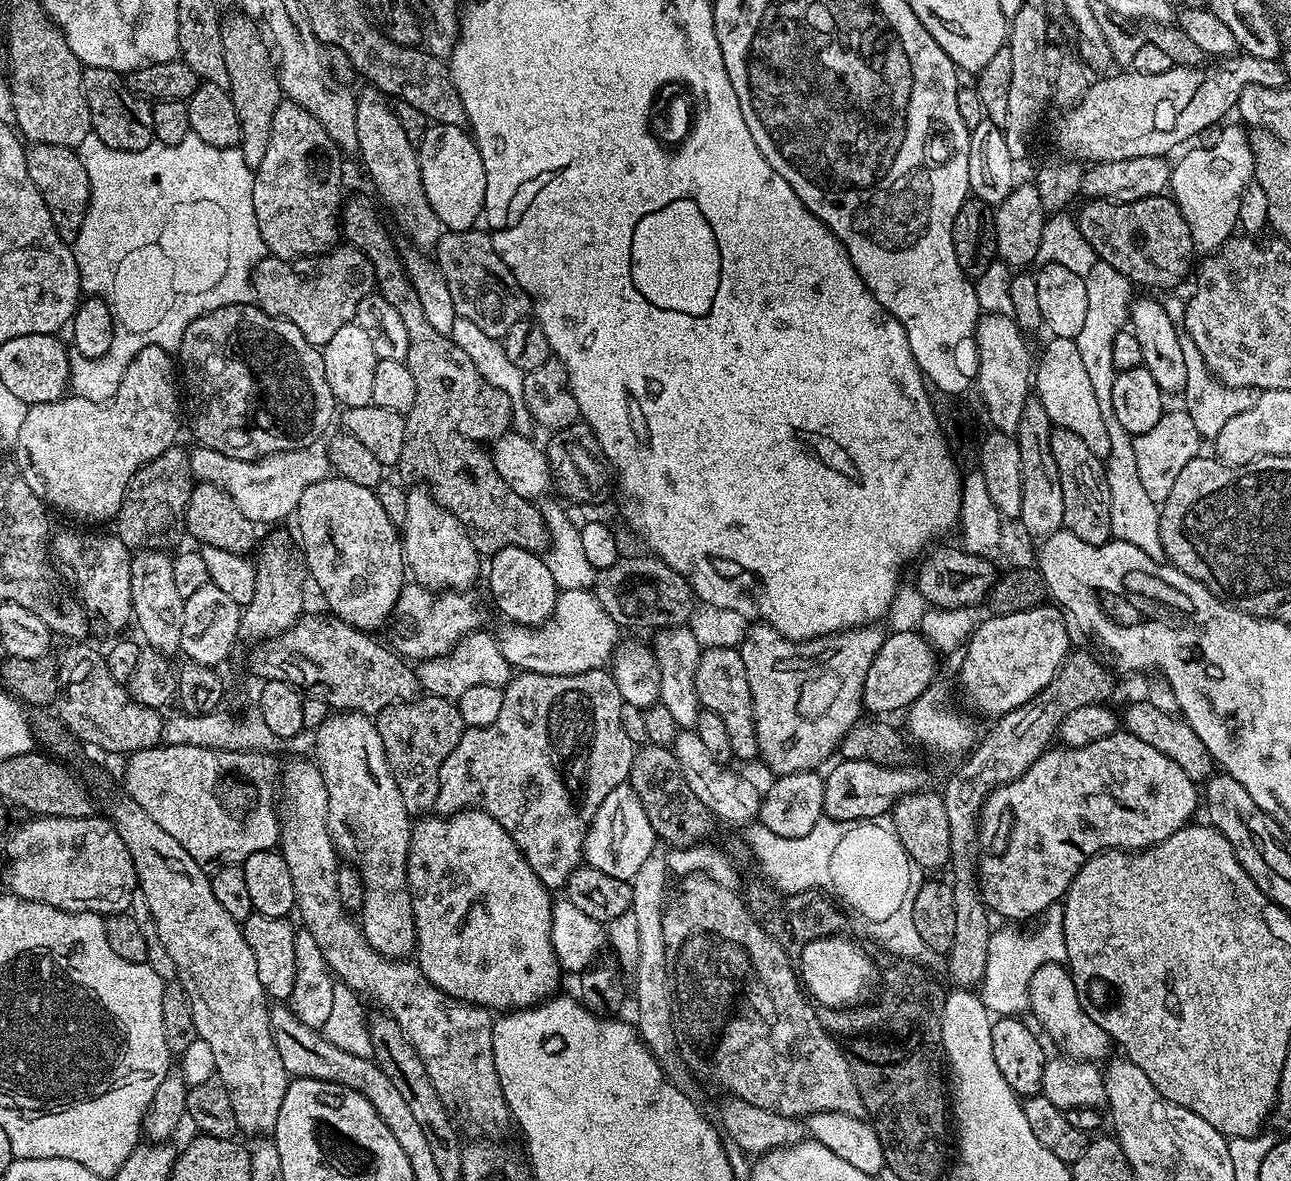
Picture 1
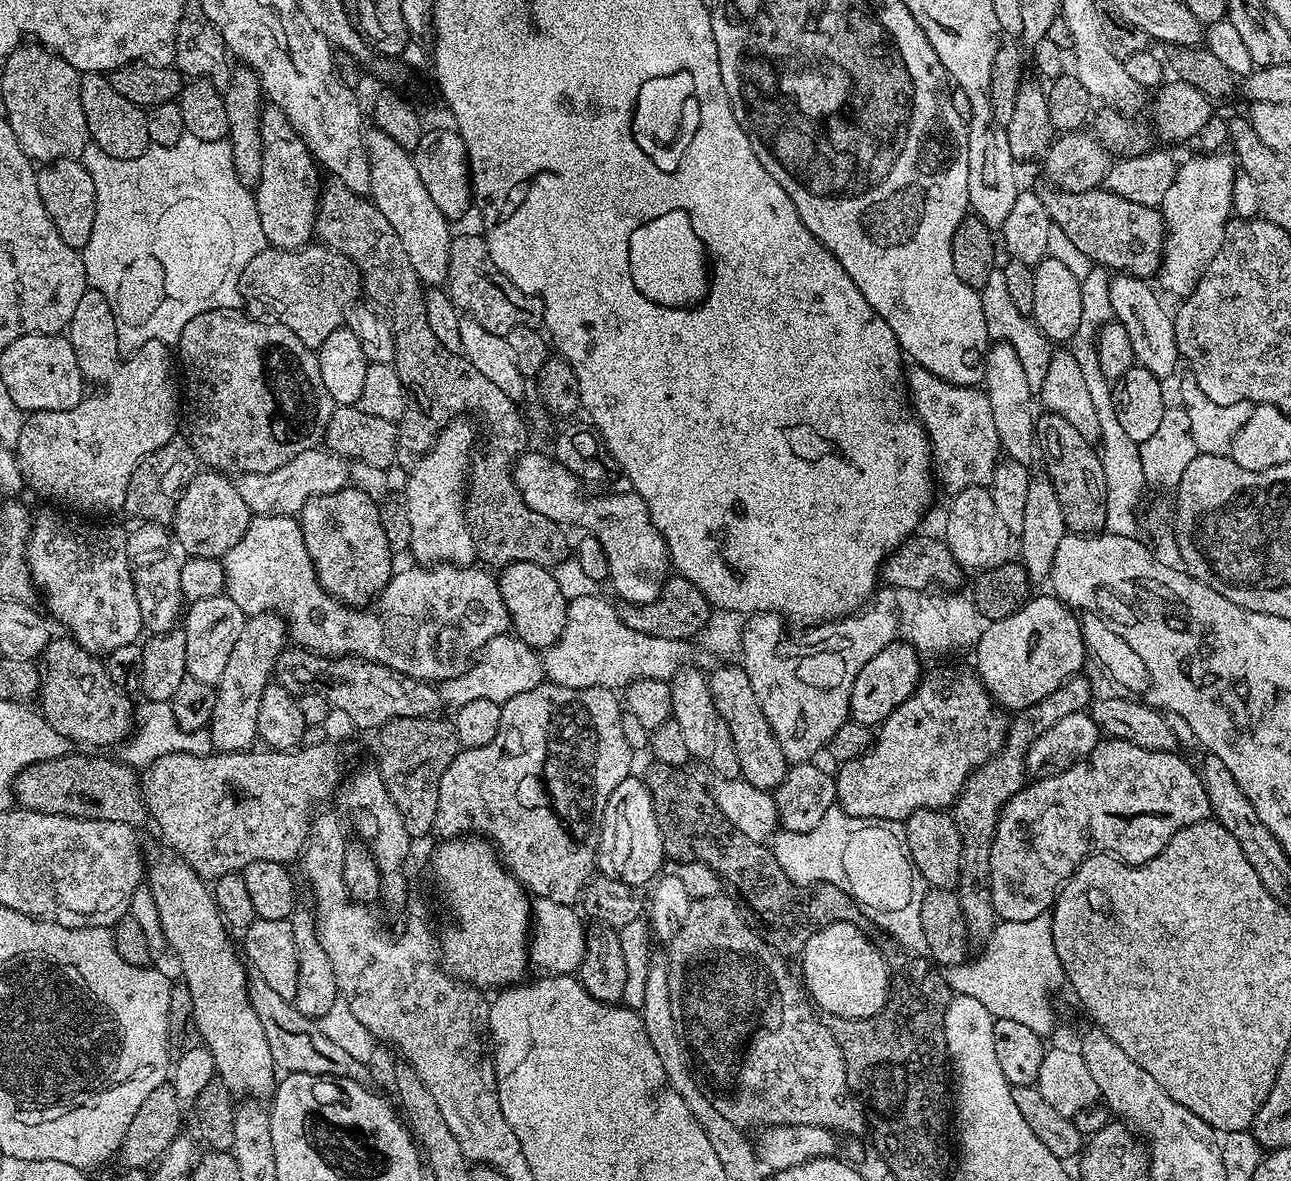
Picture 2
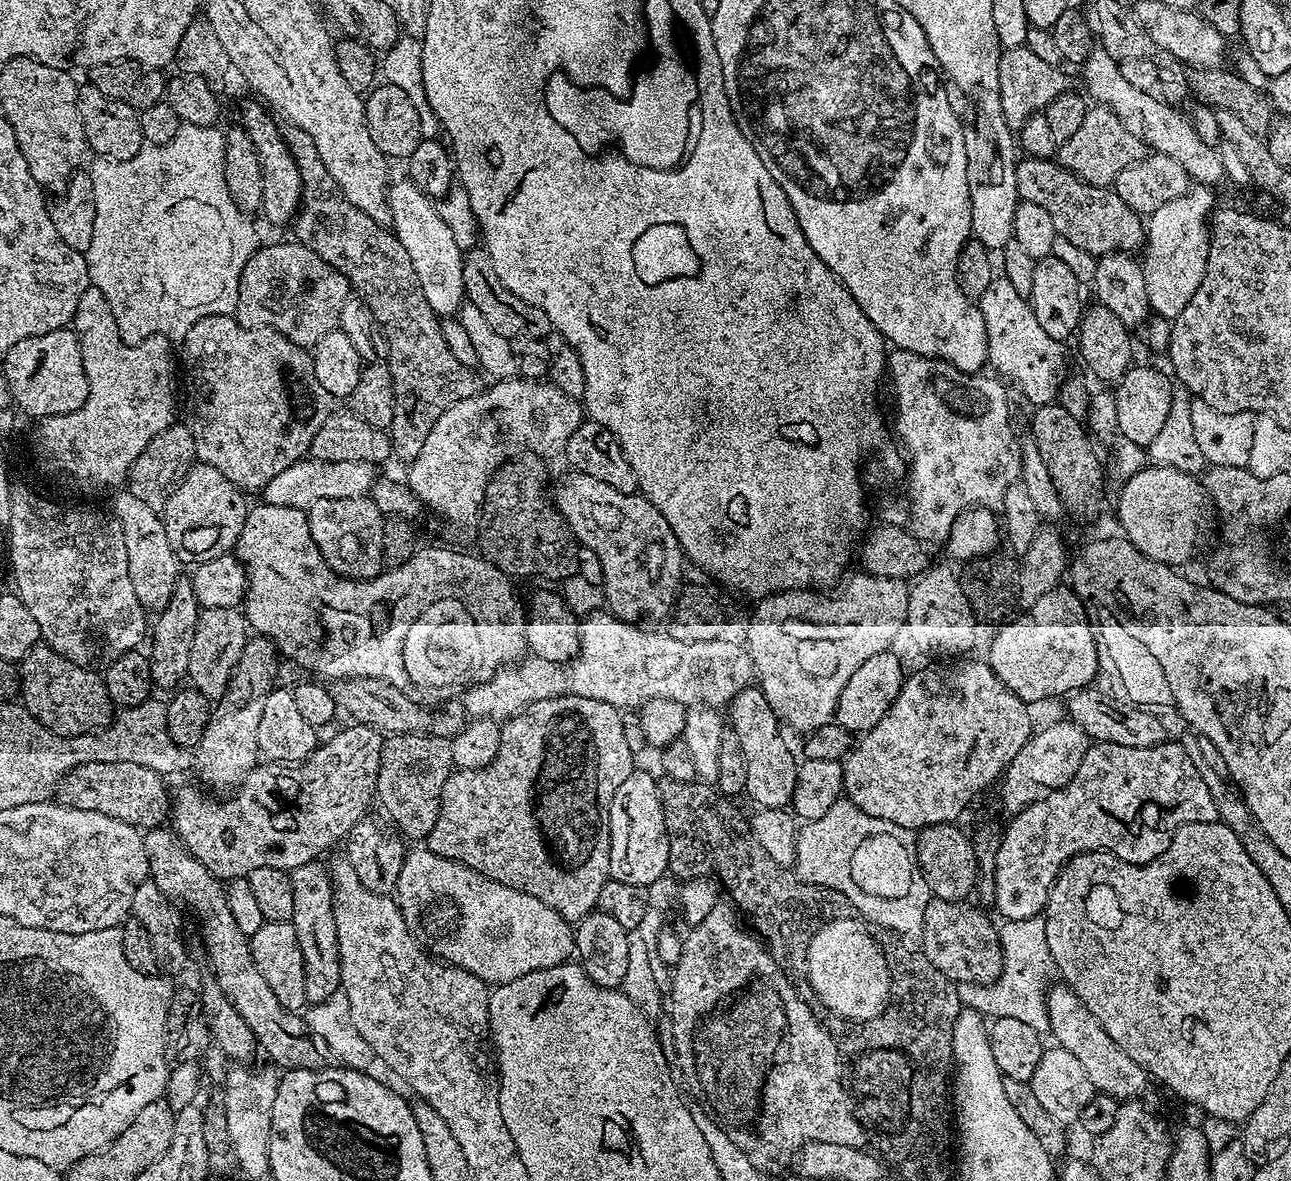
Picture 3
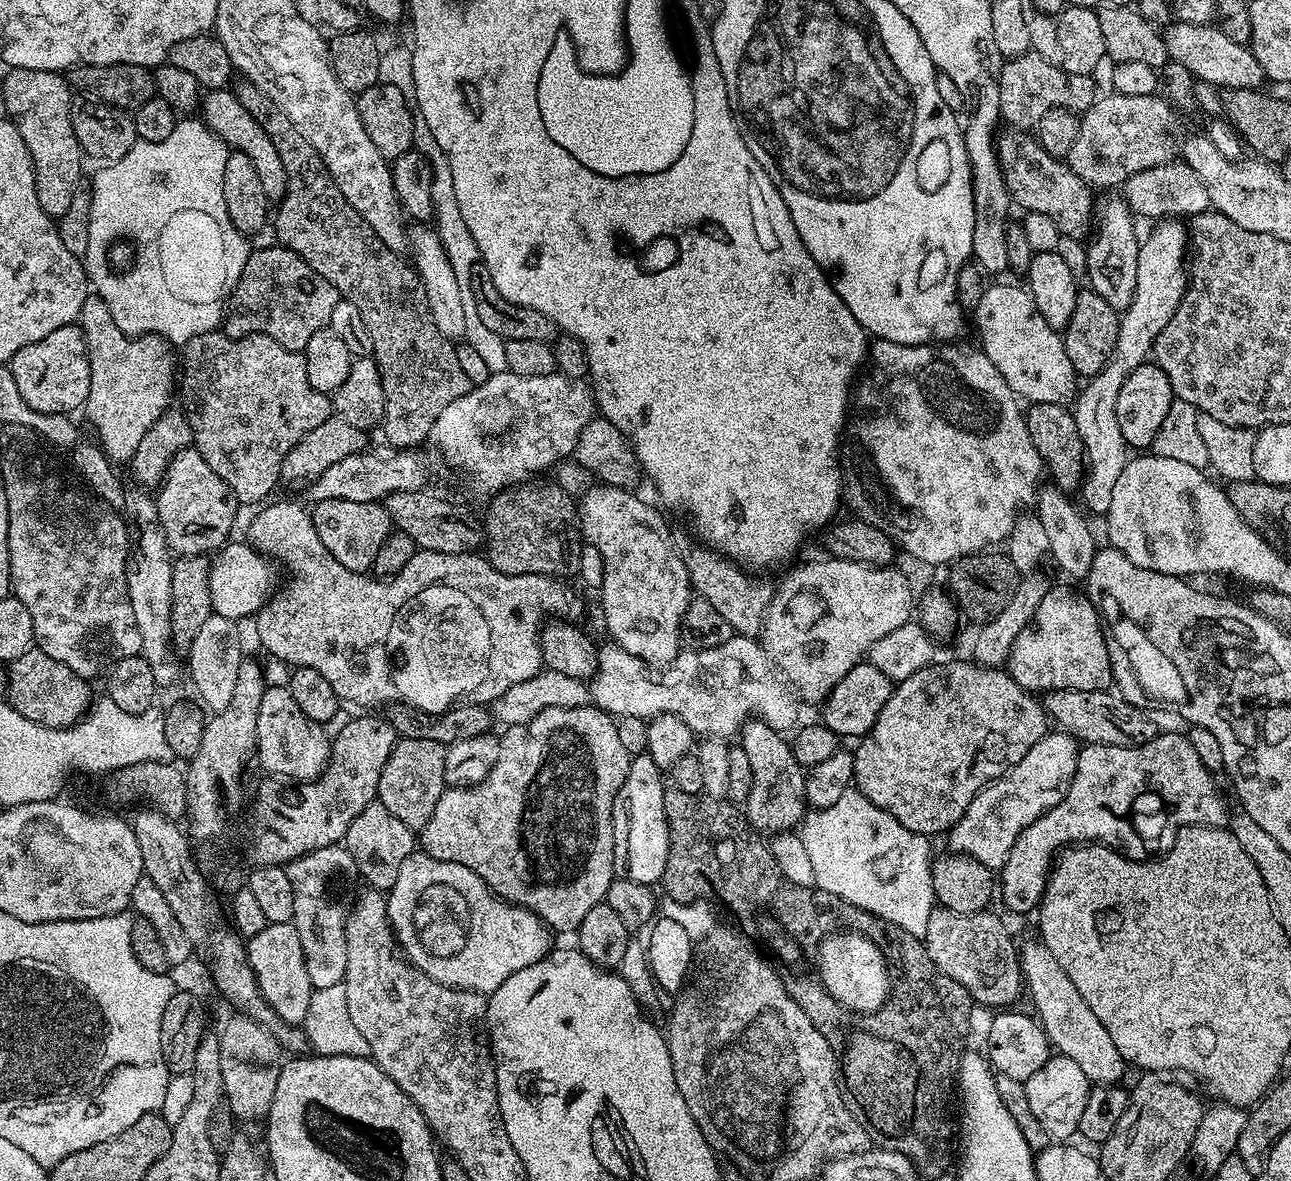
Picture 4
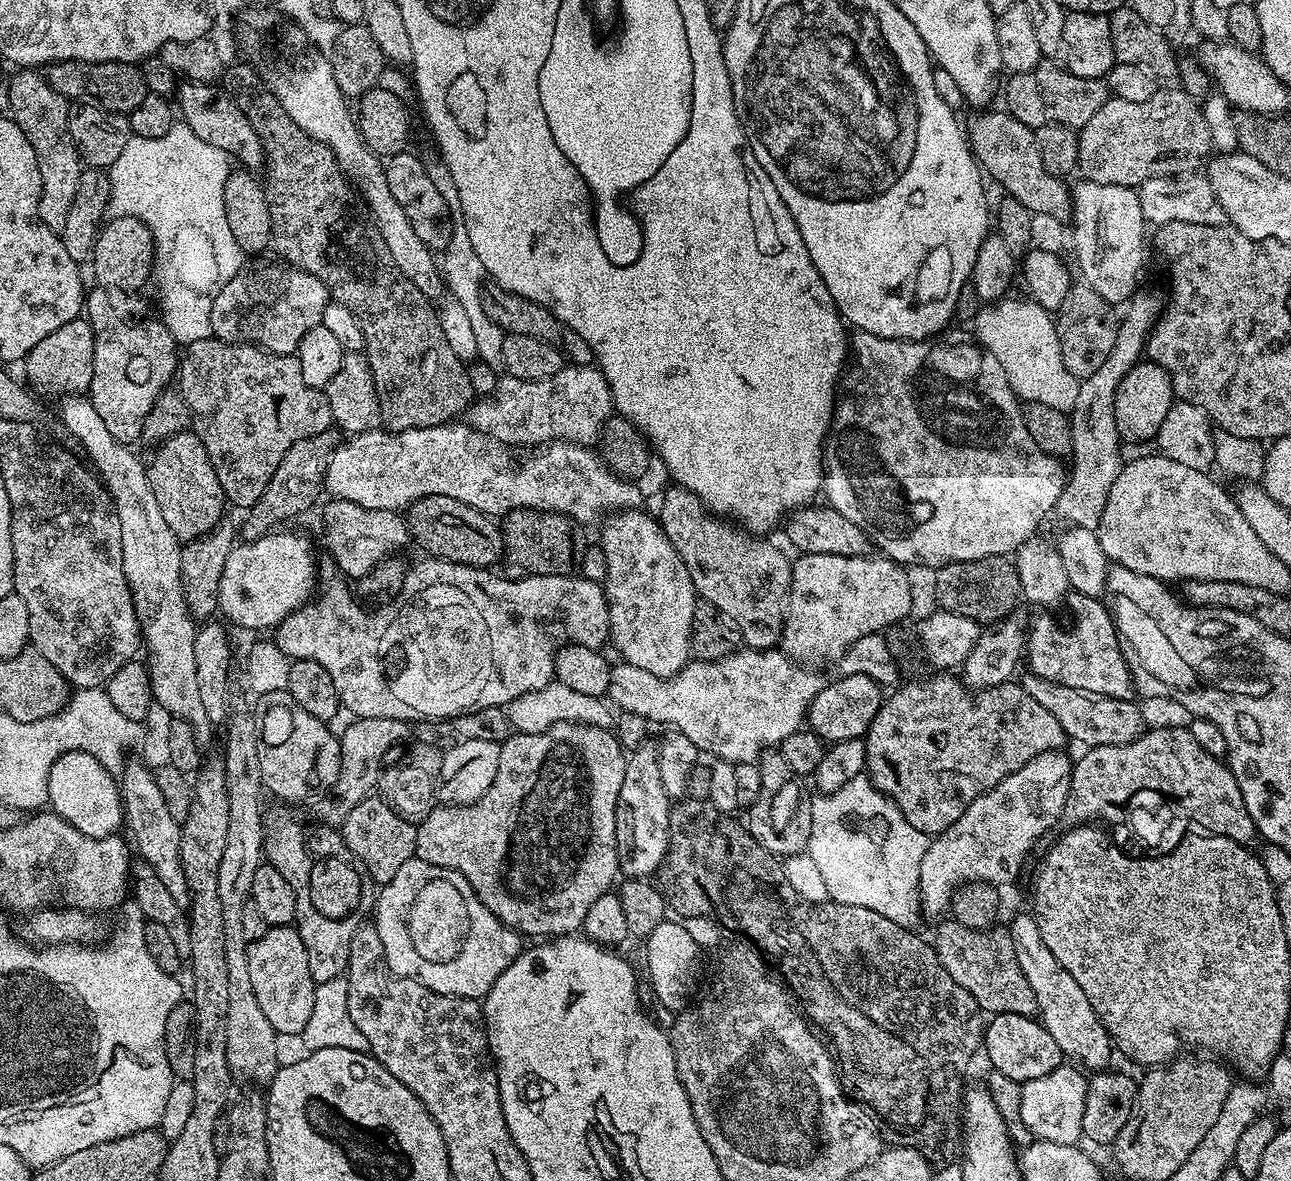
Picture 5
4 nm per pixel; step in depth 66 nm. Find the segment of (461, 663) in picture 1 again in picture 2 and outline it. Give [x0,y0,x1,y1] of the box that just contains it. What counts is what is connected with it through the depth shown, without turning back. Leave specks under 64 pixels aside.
[438,634,545,709]

